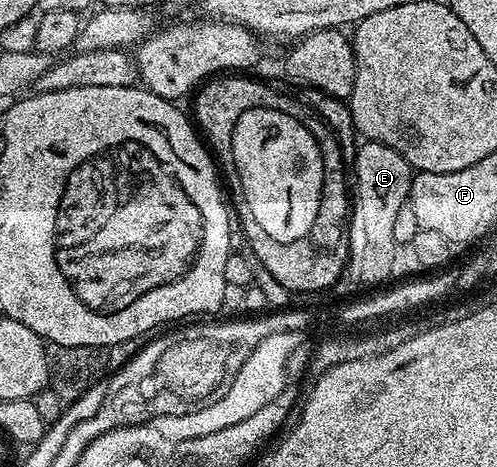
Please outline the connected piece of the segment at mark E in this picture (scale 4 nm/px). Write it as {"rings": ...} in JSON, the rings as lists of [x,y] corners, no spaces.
{"rings":[[[361,141],[356,147],[356,178],[354,182],[354,197],[350,202],[350,217],[348,219],[348,236],[346,239],[346,274],[356,274],[360,278],[356,284],[360,288],[376,286],[384,282],[392,274],[392,265],[396,262],[396,251],[398,245],[394,240],[393,223],[394,216],[403,206],[409,205],[408,193],[412,187],[414,171],[400,153],[381,142]]]}

